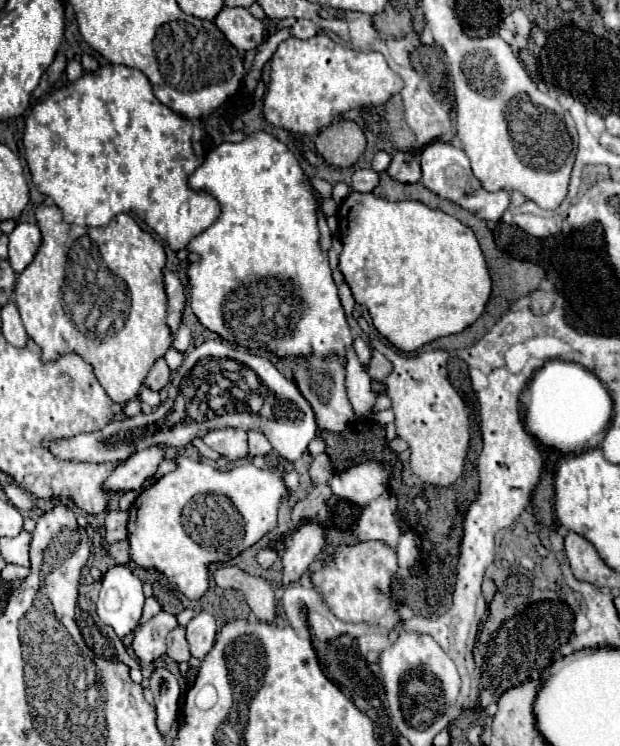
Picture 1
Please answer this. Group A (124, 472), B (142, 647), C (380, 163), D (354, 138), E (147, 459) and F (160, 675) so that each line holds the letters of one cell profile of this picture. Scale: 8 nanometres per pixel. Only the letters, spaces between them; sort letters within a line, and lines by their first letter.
A E
B
C
D
F

